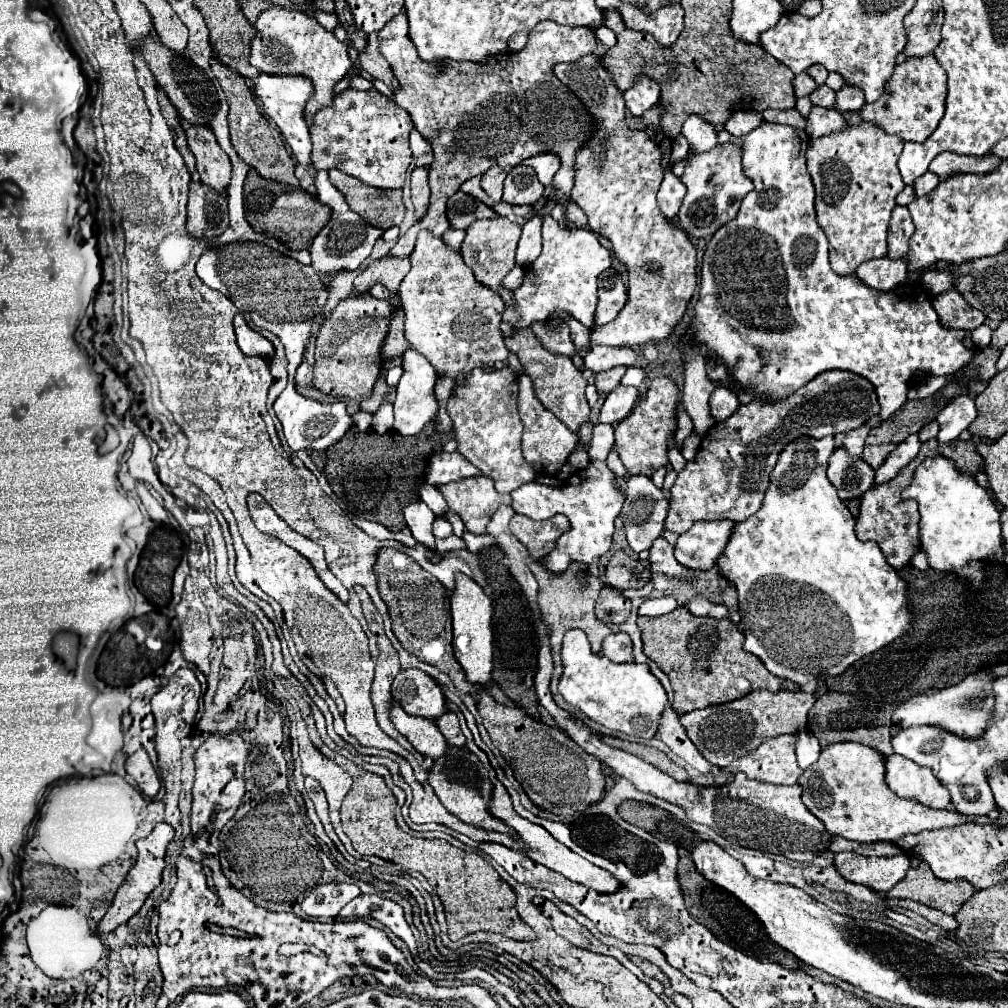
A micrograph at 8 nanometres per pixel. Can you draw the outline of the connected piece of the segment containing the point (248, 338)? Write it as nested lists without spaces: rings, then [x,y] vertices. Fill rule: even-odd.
[[[240,313],[234,317],[234,329],[236,329],[238,347],[240,347],[240,351],[244,355],[248,355],[248,357],[262,357],[262,359],[272,359],[276,355],[274,345],[264,335],[256,333],[254,329],[250,329]]]

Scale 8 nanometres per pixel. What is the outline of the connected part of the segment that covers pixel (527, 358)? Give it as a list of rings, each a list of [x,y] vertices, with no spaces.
[[[526,329],[522,333],[514,331],[512,339],[506,339],[506,345],[512,353],[518,353],[518,357],[524,365],[524,373],[532,377],[536,397],[542,401],[542,405],[548,411],[552,411],[570,431],[578,433],[580,425],[584,421],[588,421],[588,415],[590,415],[590,405],[584,395],[588,383],[582,377],[582,371],[574,367],[570,357],[546,353],[546,349],[542,349],[542,345],[538,345],[538,341],[534,341],[534,333],[530,333],[530,329]]]

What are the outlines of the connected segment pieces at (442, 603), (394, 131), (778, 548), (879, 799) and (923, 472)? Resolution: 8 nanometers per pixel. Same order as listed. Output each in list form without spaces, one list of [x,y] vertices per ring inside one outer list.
[[[382,549],[378,553],[378,587],[380,595],[388,605],[392,617],[392,631],[402,643],[402,647],[416,655],[420,661],[434,665],[438,671],[446,673],[456,689],[466,695],[484,691],[486,687],[470,683],[464,669],[452,653],[452,617],[450,617],[450,591],[428,571],[424,571],[412,557],[400,553],[398,549]]]
[[[346,89],[334,97],[332,105],[318,109],[312,117],[312,163],[318,171],[340,169],[376,189],[403,187],[412,163],[408,135],[414,129],[414,121],[406,109],[394,105],[376,89]]]
[[[798,437],[796,441],[788,443],[784,447],[784,451],[778,457],[778,463],[770,475],[770,487],[766,491],[764,503],[762,507],[748,517],[742,523],[736,523],[734,533],[722,553],[722,557],[718,559],[718,567],[722,571],[722,575],[726,579],[730,579],[736,589],[738,589],[738,603],[740,603],[740,631],[746,635],[744,641],[744,649],[752,655],[756,655],[766,669],[782,679],[788,679],[792,683],[804,685],[820,675],[840,675],[844,673],[854,661],[858,661],[864,655],[870,655],[874,651],[878,651],[880,647],[892,643],[896,637],[900,637],[902,633],[906,633],[910,629],[910,611],[906,607],[906,585],[904,581],[896,575],[894,567],[890,567],[882,555],[882,551],[878,549],[876,543],[864,543],[856,537],[854,533],[854,517],[848,511],[848,507],[840,501],[840,497],[836,495],[836,489],[832,487],[832,483],[826,477],[826,467],[828,467],[828,457],[834,453],[834,437],[824,437],[824,439],[814,439],[814,437]]]
[[[830,743],[822,747],[818,761],[802,771],[798,783],[802,783],[802,801],[810,813],[814,813],[832,835],[858,843],[896,841],[926,829],[956,827],[970,821],[970,817],[956,811],[932,809],[920,801],[892,793],[886,783],[884,755],[862,743]]]
[[[926,457],[916,467],[912,483],[902,491],[902,499],[918,501],[920,547],[928,555],[928,565],[934,571],[954,573],[970,561],[1004,563],[1000,511],[974,475],[962,473],[948,457]]]

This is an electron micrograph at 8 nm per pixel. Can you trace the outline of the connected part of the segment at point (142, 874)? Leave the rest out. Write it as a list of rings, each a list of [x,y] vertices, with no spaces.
[[[158,823],[154,827],[154,831],[146,837],[146,839],[140,839],[136,843],[138,847],[138,859],[136,863],[130,867],[128,871],[128,877],[126,881],[120,885],[120,889],[116,891],[116,897],[108,909],[108,913],[100,919],[98,923],[98,933],[112,933],[118,925],[126,923],[132,915],[136,915],[140,911],[140,907],[144,905],[146,897],[160,885],[162,881],[162,869],[164,869],[164,855],[166,855],[166,847],[168,843],[174,839],[174,829],[168,825],[168,823]]]

